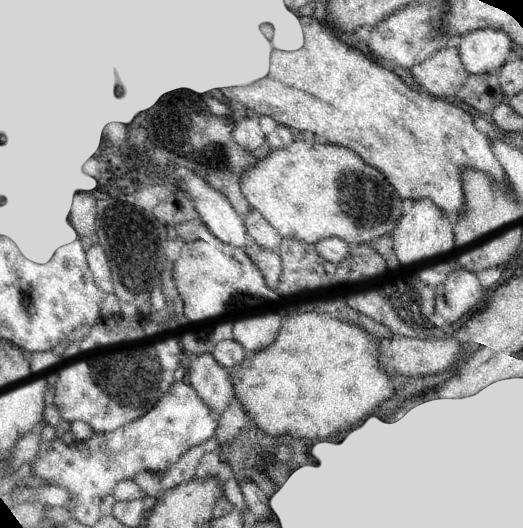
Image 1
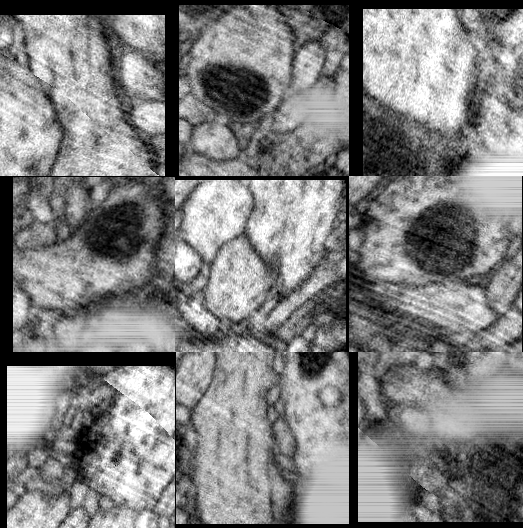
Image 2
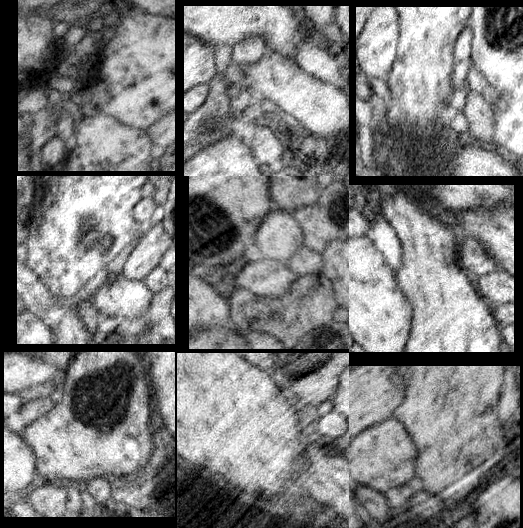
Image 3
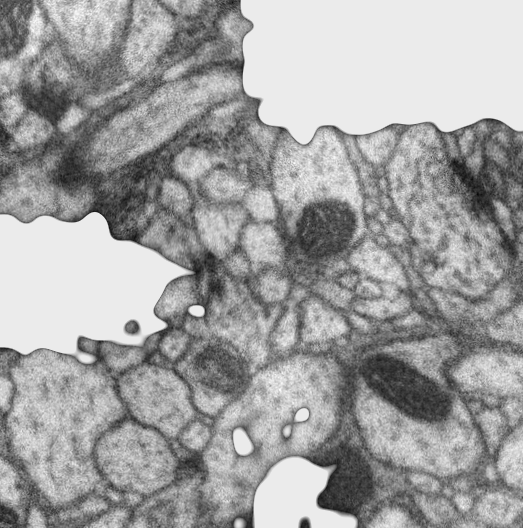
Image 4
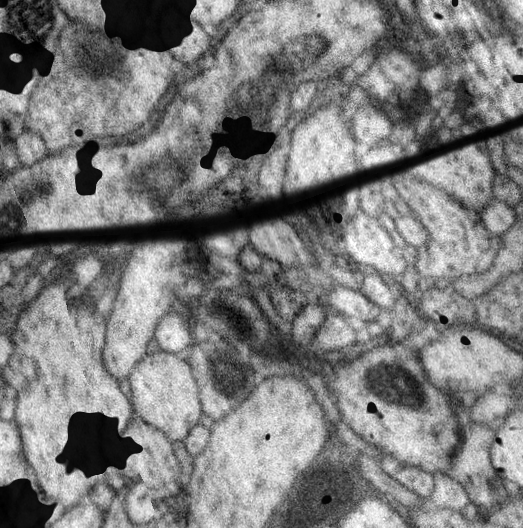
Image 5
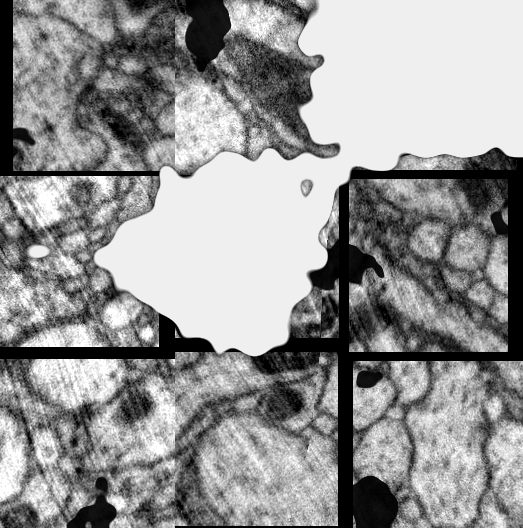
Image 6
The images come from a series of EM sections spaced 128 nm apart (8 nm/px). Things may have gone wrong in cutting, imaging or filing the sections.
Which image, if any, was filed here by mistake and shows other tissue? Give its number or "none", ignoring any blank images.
none

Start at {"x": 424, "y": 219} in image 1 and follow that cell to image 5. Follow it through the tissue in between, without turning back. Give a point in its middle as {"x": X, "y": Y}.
{"x": 161, "y": 390}

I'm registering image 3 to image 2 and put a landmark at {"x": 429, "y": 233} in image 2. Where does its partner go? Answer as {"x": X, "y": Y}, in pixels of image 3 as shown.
{"x": 80, "y": 217}

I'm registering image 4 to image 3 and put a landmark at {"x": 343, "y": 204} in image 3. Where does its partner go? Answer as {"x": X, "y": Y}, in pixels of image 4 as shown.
{"x": 194, "y": 181}

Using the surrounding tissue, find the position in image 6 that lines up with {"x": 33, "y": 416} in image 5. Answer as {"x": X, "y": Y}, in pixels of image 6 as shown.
{"x": 481, "y": 436}

